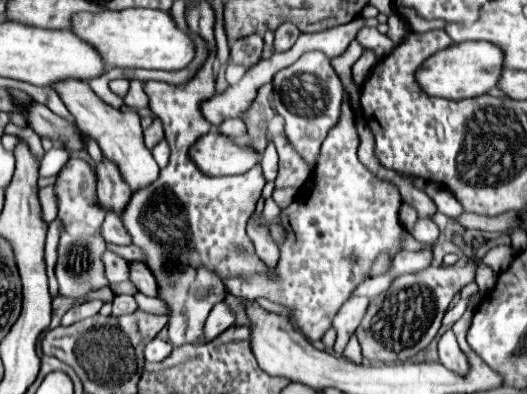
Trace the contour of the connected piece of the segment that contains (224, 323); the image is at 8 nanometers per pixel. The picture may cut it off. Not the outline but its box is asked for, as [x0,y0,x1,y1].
[198,302,234,344]

